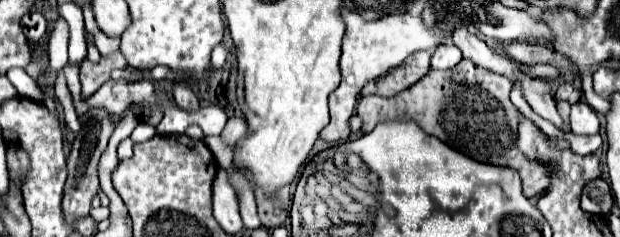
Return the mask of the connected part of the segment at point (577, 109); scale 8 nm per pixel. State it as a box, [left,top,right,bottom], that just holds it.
[571,101,599,135]

